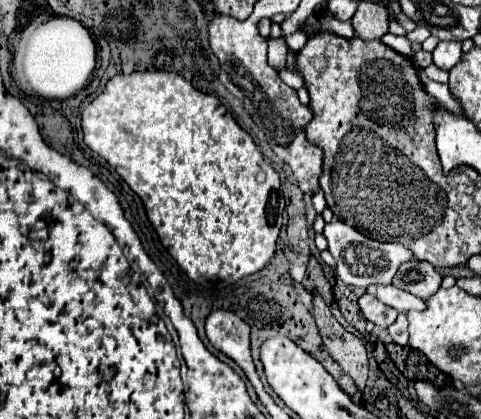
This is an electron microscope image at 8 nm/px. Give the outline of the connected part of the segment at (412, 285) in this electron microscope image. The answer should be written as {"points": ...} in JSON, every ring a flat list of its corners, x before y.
{"points":[[413,258,399,266,399,270,393,278,393,284,419,298,429,298,433,292,439,290,441,276,429,262]]}

